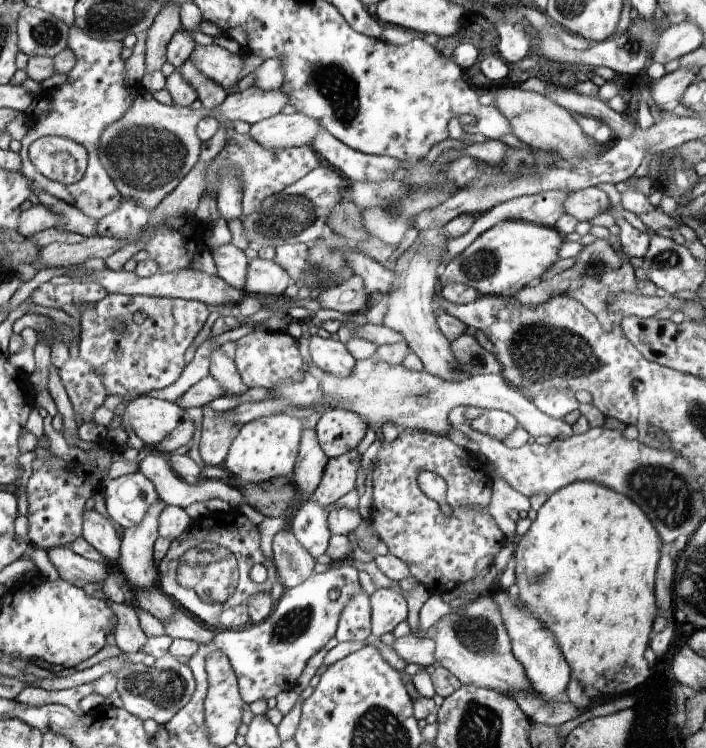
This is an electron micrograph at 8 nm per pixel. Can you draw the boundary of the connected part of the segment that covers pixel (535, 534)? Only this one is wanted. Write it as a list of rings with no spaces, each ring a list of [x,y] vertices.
[[[588,480],[572,482],[572,484],[568,484],[560,490],[556,490],[556,493],[549,495],[537,511],[536,519],[531,522],[530,528],[522,535],[520,542],[516,545],[516,552],[514,553],[516,584],[514,589],[518,590],[520,598],[524,600],[524,606],[528,606],[544,622],[544,626],[548,626],[548,630],[552,630],[552,634],[555,634],[556,640],[563,650],[564,658],[567,658],[567,662],[571,665],[571,678],[576,678],[578,682],[582,682],[584,688],[588,688],[588,686],[596,688],[600,696],[595,700],[601,701],[601,703],[628,694],[634,688],[645,685],[651,679],[651,666],[646,661],[644,652],[648,648],[648,636],[650,636],[652,622],[654,622],[656,612],[658,612],[656,598],[654,598],[654,574],[656,574],[656,566],[660,560],[660,546],[662,546],[662,540],[656,534],[656,528],[652,528],[652,522],[644,516],[640,506],[634,504],[632,498],[628,498],[628,496],[624,496],[612,488],[606,488],[602,484],[588,482]]]

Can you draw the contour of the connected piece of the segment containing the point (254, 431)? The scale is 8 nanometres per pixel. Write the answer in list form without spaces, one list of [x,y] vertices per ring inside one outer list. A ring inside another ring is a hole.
[[[282,412],[251,420],[241,426],[238,436],[228,449],[222,468],[244,485],[282,477],[292,479],[295,465],[298,463],[300,430],[300,420]]]

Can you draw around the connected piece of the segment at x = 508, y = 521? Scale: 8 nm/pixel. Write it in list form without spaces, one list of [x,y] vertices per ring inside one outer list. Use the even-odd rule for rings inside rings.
[[[494,476],[494,484],[492,484],[492,500],[488,506],[488,512],[494,516],[496,524],[504,534],[508,534],[508,541],[514,541],[514,535],[517,522],[514,522],[509,516],[512,510],[516,512],[528,512],[530,510],[529,498],[514,490],[500,476]]]

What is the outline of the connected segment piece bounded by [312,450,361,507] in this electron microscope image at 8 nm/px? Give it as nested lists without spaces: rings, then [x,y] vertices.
[[[351,450],[328,462],[319,488],[315,490],[312,497],[313,500],[323,507],[331,506],[350,490],[355,489],[357,470],[361,465],[361,456],[357,452]]]

